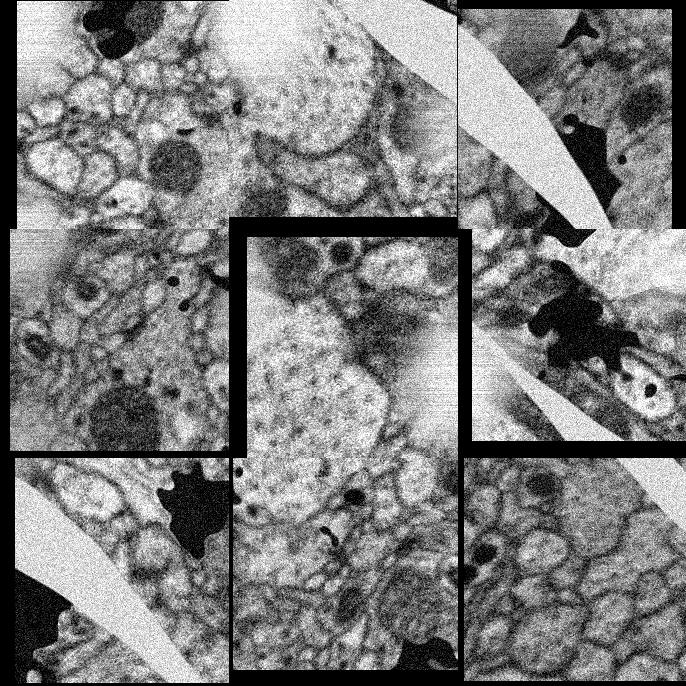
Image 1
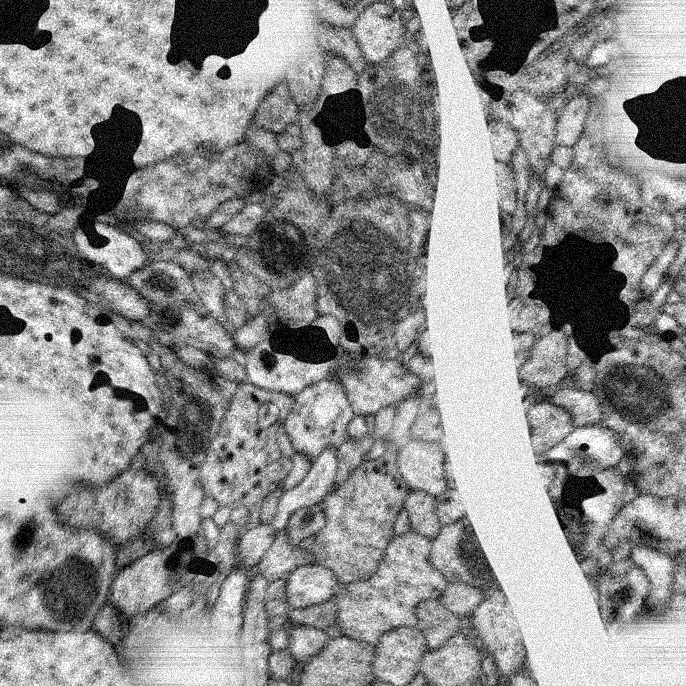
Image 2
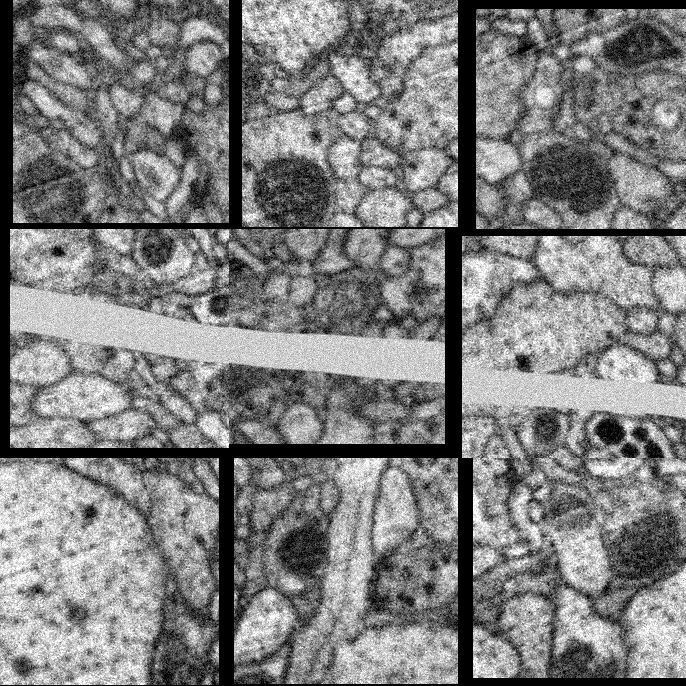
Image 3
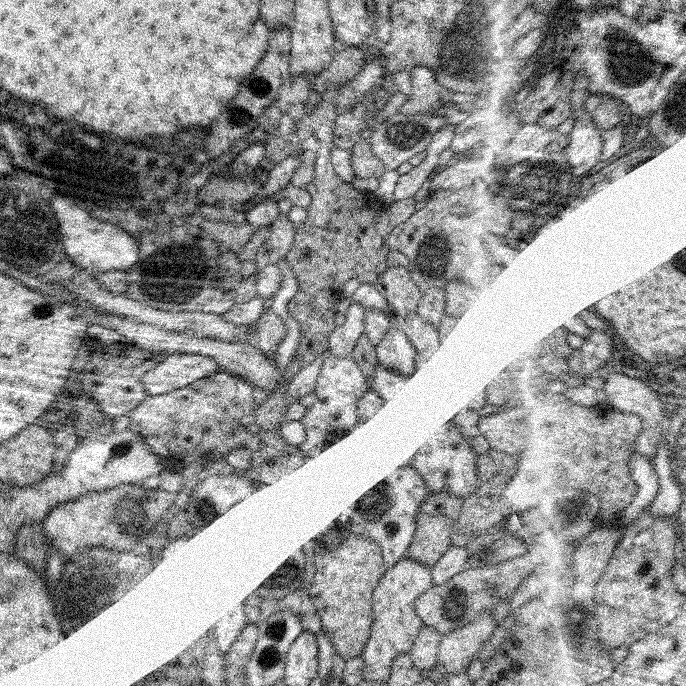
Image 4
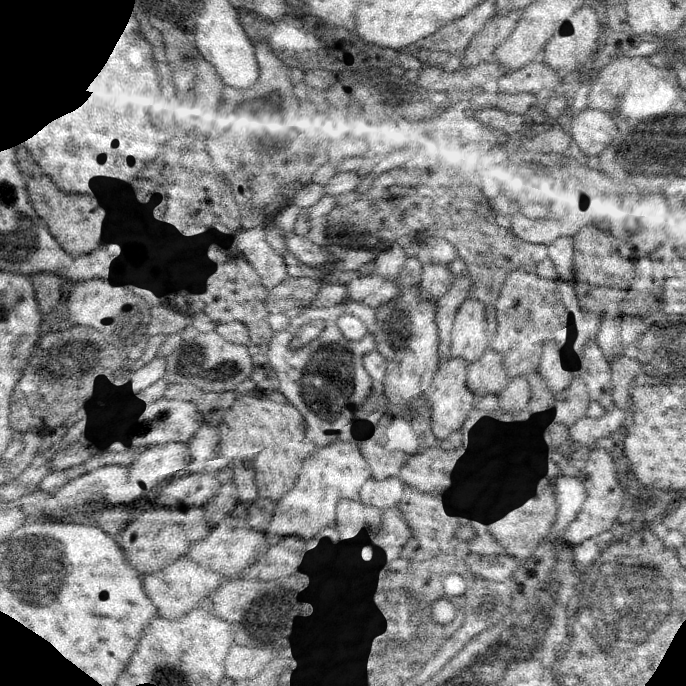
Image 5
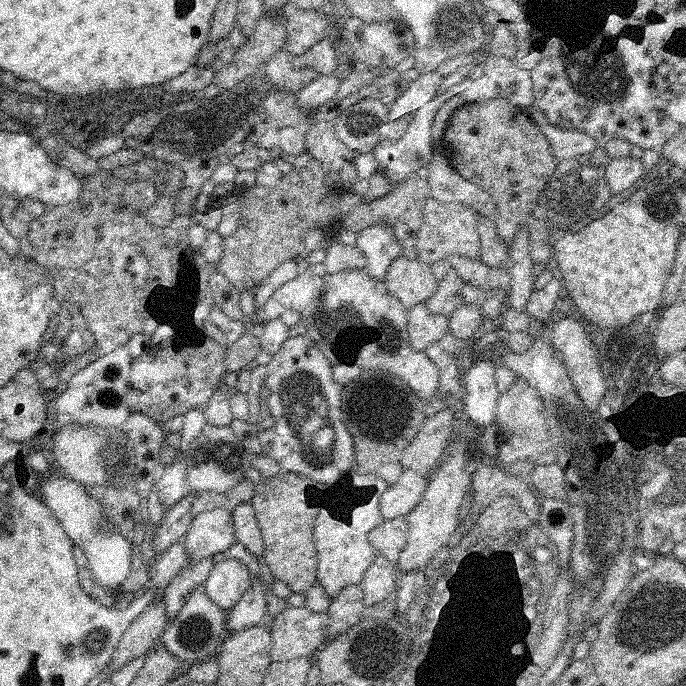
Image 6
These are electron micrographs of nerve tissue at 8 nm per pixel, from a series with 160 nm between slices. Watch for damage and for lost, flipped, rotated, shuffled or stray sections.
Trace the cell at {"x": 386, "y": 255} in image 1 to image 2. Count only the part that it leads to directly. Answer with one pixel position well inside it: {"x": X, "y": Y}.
{"x": 153, "y": 579}

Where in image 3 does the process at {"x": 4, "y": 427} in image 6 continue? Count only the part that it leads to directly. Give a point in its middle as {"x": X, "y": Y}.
{"x": 527, "y": 619}

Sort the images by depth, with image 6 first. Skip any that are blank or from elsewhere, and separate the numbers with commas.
6, 5, 4, 3, 1, 2

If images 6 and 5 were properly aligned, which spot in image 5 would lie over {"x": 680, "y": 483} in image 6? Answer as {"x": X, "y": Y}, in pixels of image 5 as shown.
{"x": 622, "y": 638}

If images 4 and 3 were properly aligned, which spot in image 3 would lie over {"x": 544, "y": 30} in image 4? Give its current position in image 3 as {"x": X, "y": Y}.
{"x": 69, "y": 115}

